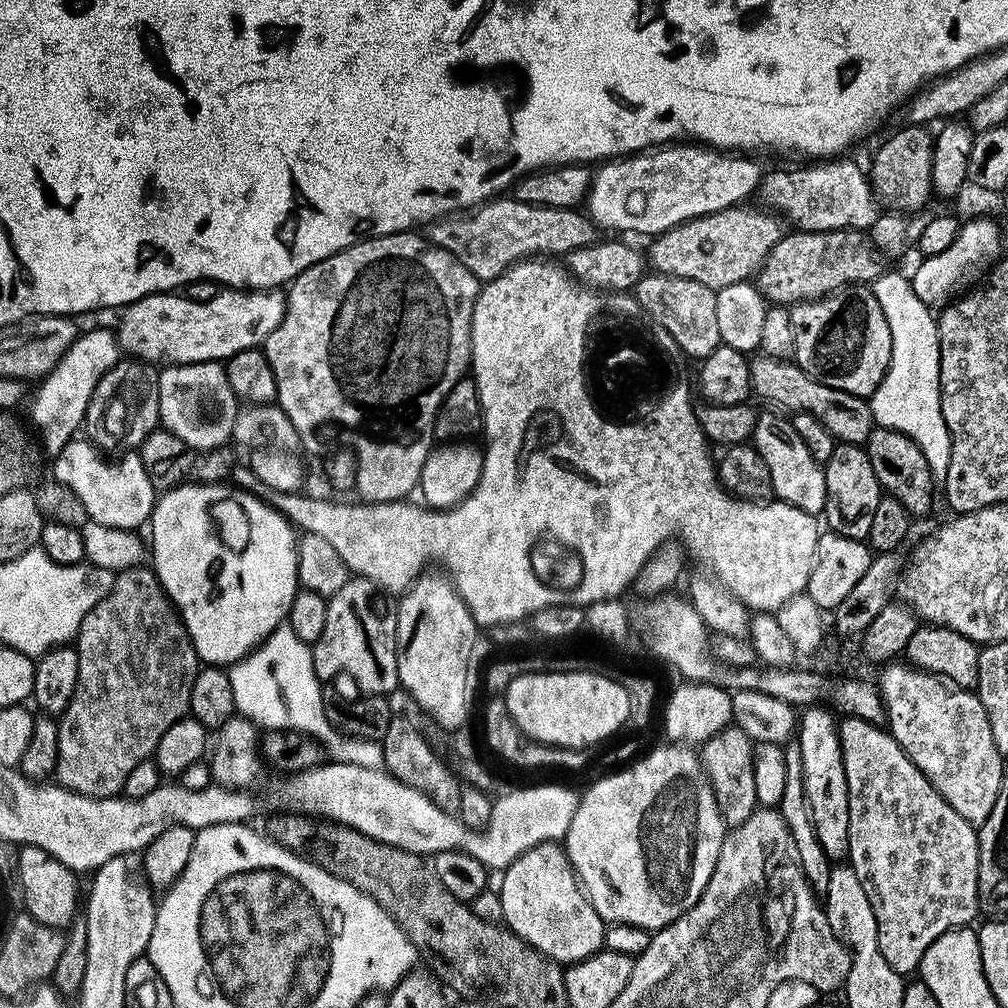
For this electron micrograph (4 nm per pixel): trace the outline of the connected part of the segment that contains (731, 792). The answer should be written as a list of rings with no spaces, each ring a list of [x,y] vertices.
[[[729,726],[714,734],[714,738],[705,742],[698,752],[700,764],[704,768],[704,773],[708,775],[708,785],[716,795],[718,810],[728,826],[746,822],[746,818],[750,818],[750,814],[754,814],[758,807],[758,793],[754,787],[753,743],[741,728]]]

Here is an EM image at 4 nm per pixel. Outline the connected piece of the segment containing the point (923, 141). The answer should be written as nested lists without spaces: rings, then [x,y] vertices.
[[[912,126],[909,132],[896,132],[872,156],[870,179],[872,191],[882,198],[885,205],[893,204],[900,214],[921,211],[928,199],[933,199],[932,159],[934,158],[933,133],[920,126]]]

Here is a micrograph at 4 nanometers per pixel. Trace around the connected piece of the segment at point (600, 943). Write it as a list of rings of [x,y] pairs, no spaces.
[[[563,843],[539,844],[526,850],[509,868],[503,869],[501,876],[504,877],[500,880],[498,891],[502,898],[503,923],[513,934],[521,936],[530,946],[537,948],[543,956],[549,956],[561,966],[567,966],[590,958],[604,948],[606,921],[584,895]]]

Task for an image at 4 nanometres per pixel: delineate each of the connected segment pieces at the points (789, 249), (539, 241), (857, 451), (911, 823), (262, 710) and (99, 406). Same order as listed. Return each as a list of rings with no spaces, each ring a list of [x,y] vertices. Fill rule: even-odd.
[[[830,230],[829,232],[801,232],[781,235],[780,241],[772,247],[759,272],[754,277],[756,289],[763,294],[765,301],[772,306],[805,304],[808,300],[820,300],[832,292],[849,286],[868,286],[882,274],[882,256],[871,239],[860,230]]]
[[[493,198],[471,210],[445,216],[427,229],[427,239],[442,250],[454,254],[466,270],[476,275],[477,280],[487,282],[498,278],[507,268],[513,268],[522,260],[529,258],[564,258],[579,248],[588,248],[597,243],[597,225],[583,211],[575,208],[539,208],[536,204],[523,204],[515,198]]]
[[[837,443],[834,454],[824,465],[826,478],[826,506],[822,516],[827,527],[846,538],[867,541],[870,534],[870,518],[874,518],[874,509],[882,495],[874,466],[870,466],[867,451],[859,444]]]
[[[844,716],[839,721],[838,731],[840,733],[840,745],[842,746],[842,764],[846,766],[846,786],[848,787],[848,801],[850,802],[850,830],[848,831],[848,854],[846,857],[847,863],[854,870],[854,874],[858,874],[858,882],[862,882],[862,890],[866,890],[866,898],[870,898],[870,910],[874,910],[874,922],[878,922],[878,950],[882,950],[882,958],[886,958],[886,962],[890,964],[890,970],[894,970],[902,977],[907,977],[908,972],[915,973],[920,967],[922,958],[926,954],[926,950],[930,950],[930,946],[942,934],[946,934],[951,928],[966,928],[973,923],[976,912],[981,911],[980,895],[978,894],[978,846],[980,838],[977,829],[970,823],[966,822],[966,818],[962,818],[958,814],[958,810],[954,810],[954,806],[950,806],[950,802],[946,802],[946,798],[942,798],[942,794],[938,794],[938,790],[926,778],[926,774],[922,774],[922,770],[918,770],[918,766],[914,766],[911,758],[902,750],[902,746],[898,746],[898,742],[893,738],[892,733],[885,730],[879,724],[871,724],[857,716]]]
[[[281,626],[271,632],[251,654],[231,665],[227,674],[230,686],[234,686],[237,713],[261,729],[303,732],[315,739],[333,761],[341,764],[364,764],[368,768],[383,765],[384,749],[377,741],[355,740],[330,726],[322,706],[322,682],[316,677],[311,647],[302,642],[292,628]]]
[[[122,358],[98,382],[98,386],[94,386],[82,428],[85,433],[88,431],[87,439],[101,453],[124,454],[139,449],[145,438],[158,428],[159,377],[160,368],[157,365],[146,360]]]

